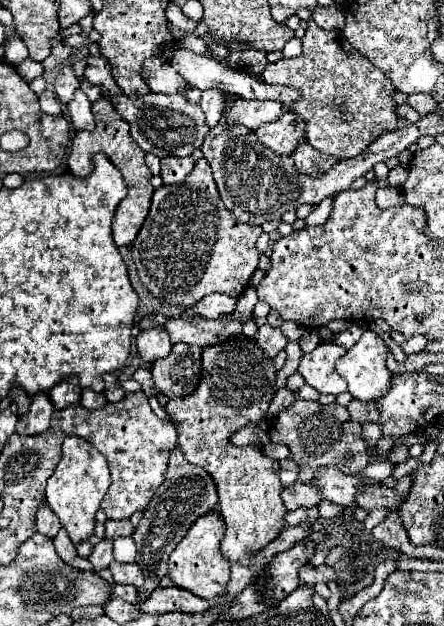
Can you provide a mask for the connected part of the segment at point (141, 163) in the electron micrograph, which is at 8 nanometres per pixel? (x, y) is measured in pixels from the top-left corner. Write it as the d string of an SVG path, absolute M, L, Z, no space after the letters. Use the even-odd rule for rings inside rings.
M101 97L97 103L93 103L93 115L97 119L97 129L93 133L81 131L75 135L73 145L71 145L71 153L67 157L67 165L75 177L87 177L93 169L91 167L93 155L105 153L109 157L109 161L121 171L121 175L129 187L129 195L117 207L117 213L113 219L113 239L115 239L117 247L131 245L135 241L147 213L149 213L149 207L151 207L151 195L153 195L153 185L149 183L151 169L145 165L145 151L131 139L127 123L123 123L123 119L119 119L119 115L115 115L115 109L111 107L111 101L107 97Z

